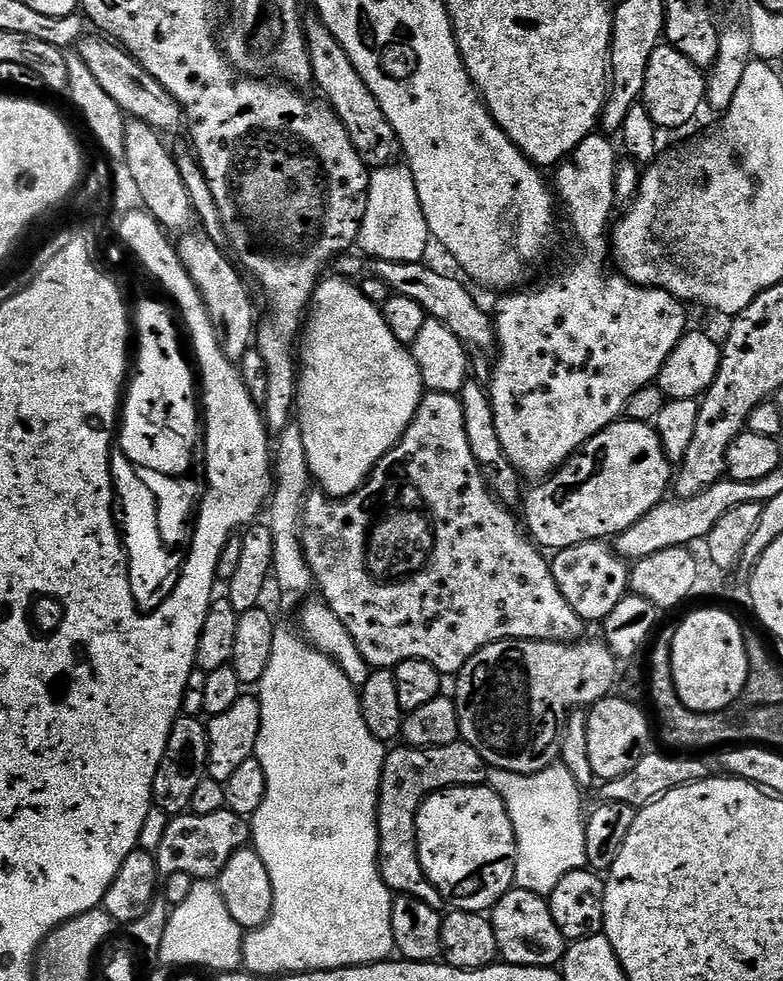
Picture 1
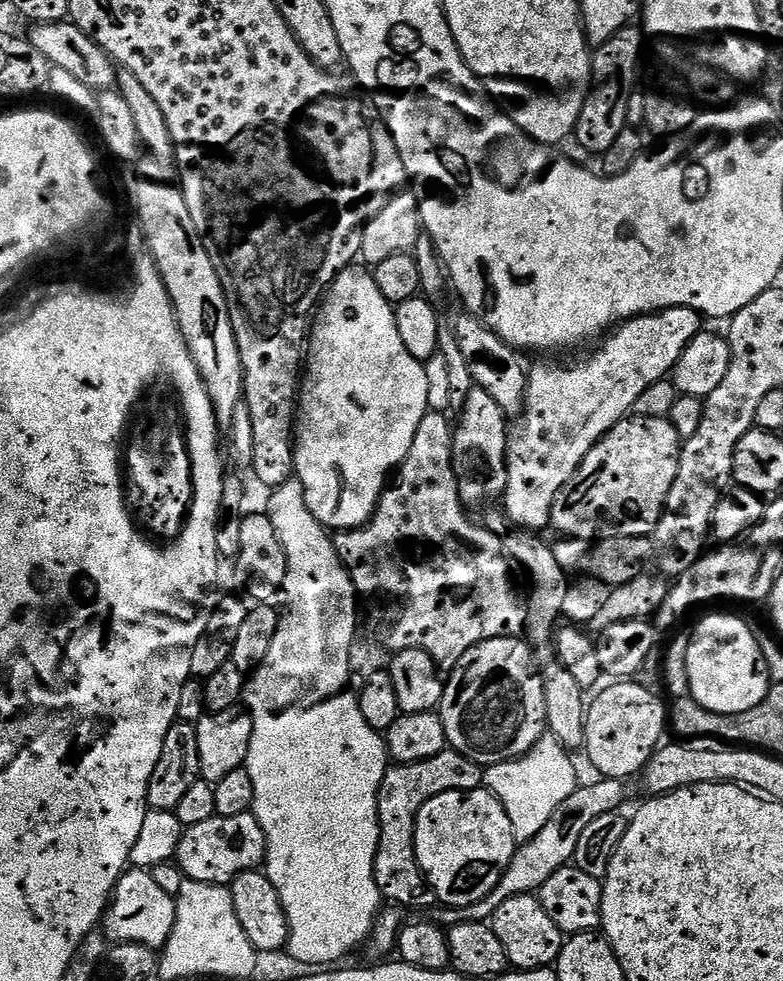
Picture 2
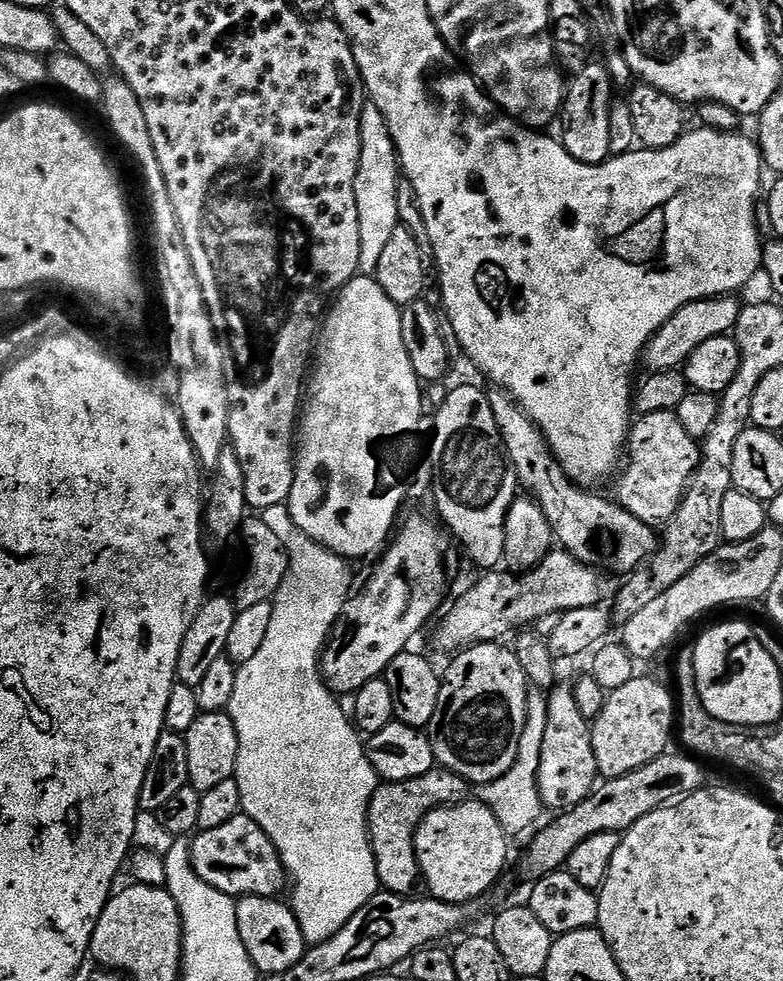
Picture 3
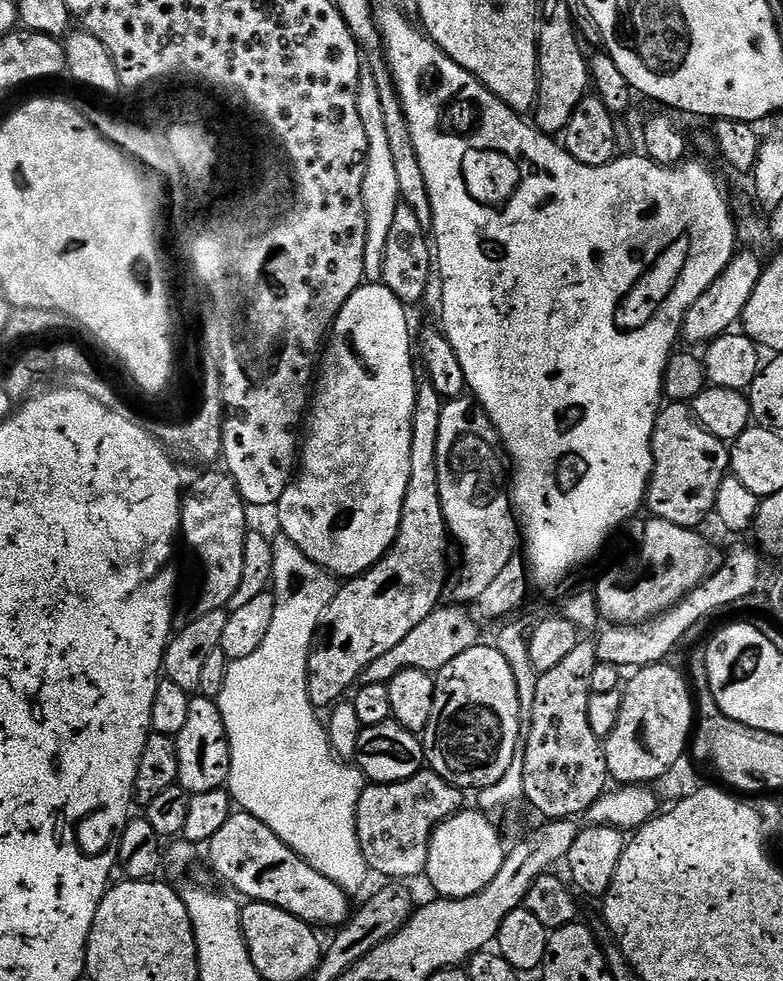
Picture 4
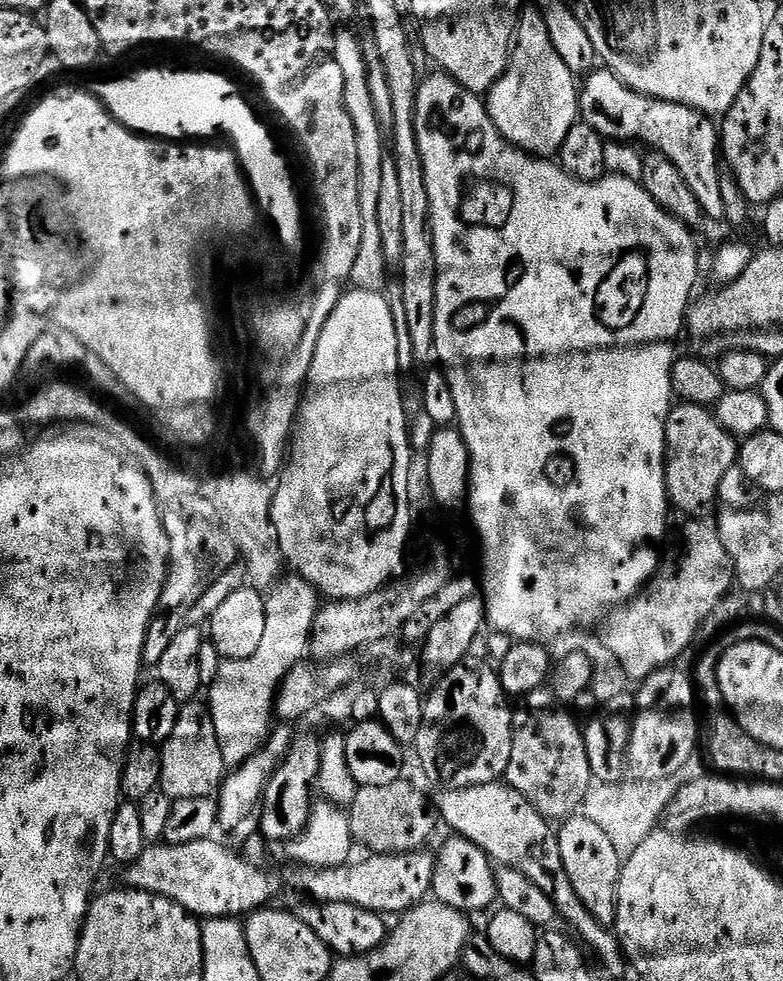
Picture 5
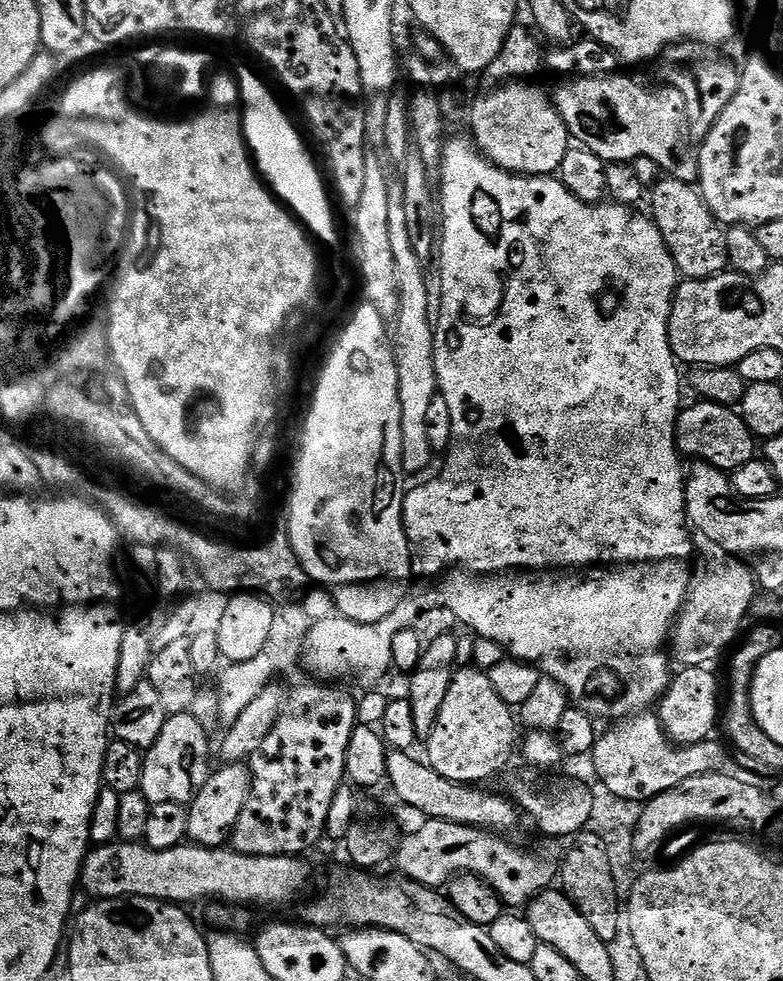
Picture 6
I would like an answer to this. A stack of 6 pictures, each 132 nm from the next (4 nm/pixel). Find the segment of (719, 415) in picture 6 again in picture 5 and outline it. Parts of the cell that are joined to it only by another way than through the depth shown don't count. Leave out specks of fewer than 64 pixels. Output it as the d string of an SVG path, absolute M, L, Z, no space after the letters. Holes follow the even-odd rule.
M695 402L677 403L666 418L666 450L664 473L668 498L673 509L684 514L700 514L703 508L717 503L716 491L726 470L737 467L738 440L720 425L705 405Z

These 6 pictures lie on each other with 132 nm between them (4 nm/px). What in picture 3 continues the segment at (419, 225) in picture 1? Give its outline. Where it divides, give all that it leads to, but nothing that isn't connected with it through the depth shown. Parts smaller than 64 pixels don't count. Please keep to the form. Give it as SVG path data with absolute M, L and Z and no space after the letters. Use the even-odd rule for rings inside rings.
M365 103L362 110L360 133L362 142L360 143L360 161L356 179L358 230L362 234L360 272L372 274L376 271L382 249L390 242L390 234L394 234L394 230L401 227L398 214L398 186L402 179L402 169L392 135L386 126L386 118L382 114L382 110L378 110L376 104Z

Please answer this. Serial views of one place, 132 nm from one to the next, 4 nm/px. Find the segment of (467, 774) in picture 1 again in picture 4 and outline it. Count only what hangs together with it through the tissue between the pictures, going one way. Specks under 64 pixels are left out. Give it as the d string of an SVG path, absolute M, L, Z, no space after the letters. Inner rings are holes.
M422 770L402 782L393 784L369 783L356 803L356 833L362 854L369 869L380 876L389 876L389 881L404 882L415 876L423 877L428 871L428 847L434 830L443 820L448 820L454 813L465 807L465 793L446 782L431 770Z

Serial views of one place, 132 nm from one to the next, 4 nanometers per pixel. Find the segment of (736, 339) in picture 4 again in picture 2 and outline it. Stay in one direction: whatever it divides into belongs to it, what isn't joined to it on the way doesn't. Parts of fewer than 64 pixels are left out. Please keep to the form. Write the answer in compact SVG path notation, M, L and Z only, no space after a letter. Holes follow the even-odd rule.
M701 330L688 343L686 350L682 350L682 358L678 358L678 362L672 368L670 379L665 378L654 382L654 386L649 386L638 398L638 402L634 402L631 415L642 418L667 418L670 410L674 410L674 402L678 393L682 396L701 398L714 394L714 390L718 390L722 378L726 378L726 370L730 370L730 346L727 339L721 333L719 336L716 332Z

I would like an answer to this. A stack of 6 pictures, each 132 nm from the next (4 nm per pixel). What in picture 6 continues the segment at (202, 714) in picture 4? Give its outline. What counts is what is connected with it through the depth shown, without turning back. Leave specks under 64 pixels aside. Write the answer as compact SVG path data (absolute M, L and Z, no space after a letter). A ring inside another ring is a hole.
M183 712L177 716L169 716L162 734L158 734L158 742L147 749L144 758L144 770L139 791L153 804L162 802L178 802L190 805L205 786L213 767L214 748L208 745L209 729L198 722L191 712Z

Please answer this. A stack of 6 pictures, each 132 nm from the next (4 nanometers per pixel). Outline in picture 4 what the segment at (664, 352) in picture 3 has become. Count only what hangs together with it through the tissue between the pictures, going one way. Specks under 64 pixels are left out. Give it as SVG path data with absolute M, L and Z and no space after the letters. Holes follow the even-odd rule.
M740 250L733 256L731 262L714 278L710 290L686 310L682 325L682 340L688 344L707 345L709 342L717 340L726 332L733 331L741 323L741 316L746 310L746 304L750 302L751 295L754 294L755 287L758 286L762 271L762 260L753 251Z

